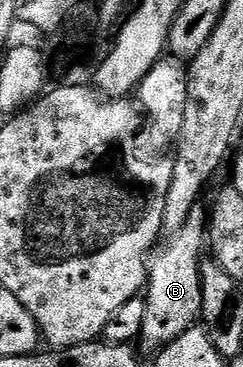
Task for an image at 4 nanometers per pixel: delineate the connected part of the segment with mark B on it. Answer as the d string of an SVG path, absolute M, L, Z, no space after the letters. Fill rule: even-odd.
M198 204L190 212L186 224L171 237L172 243L164 250L160 259L151 263L148 284L146 287L146 320L142 320L140 338L151 348L169 346L178 336L193 329L201 321L202 280L200 279L200 263L209 245L209 215Z

